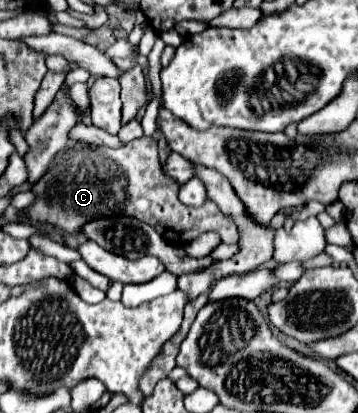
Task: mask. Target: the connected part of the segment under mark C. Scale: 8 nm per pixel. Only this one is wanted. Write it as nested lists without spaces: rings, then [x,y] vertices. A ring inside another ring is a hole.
[[[139,138],[117,150],[75,144],[73,148],[61,150],[47,174],[35,184],[33,192],[37,200],[25,210],[25,216],[31,222],[53,224],[69,234],[77,234],[83,222],[89,222],[91,218],[129,214],[143,222],[151,222],[151,226],[155,226],[159,234],[165,234],[165,240],[171,244],[189,244],[203,232],[217,232],[224,244],[237,243],[235,224],[229,218],[223,218],[221,210],[211,200],[201,208],[185,206],[177,198],[175,180],[163,178],[159,166],[157,144],[149,138]]]

